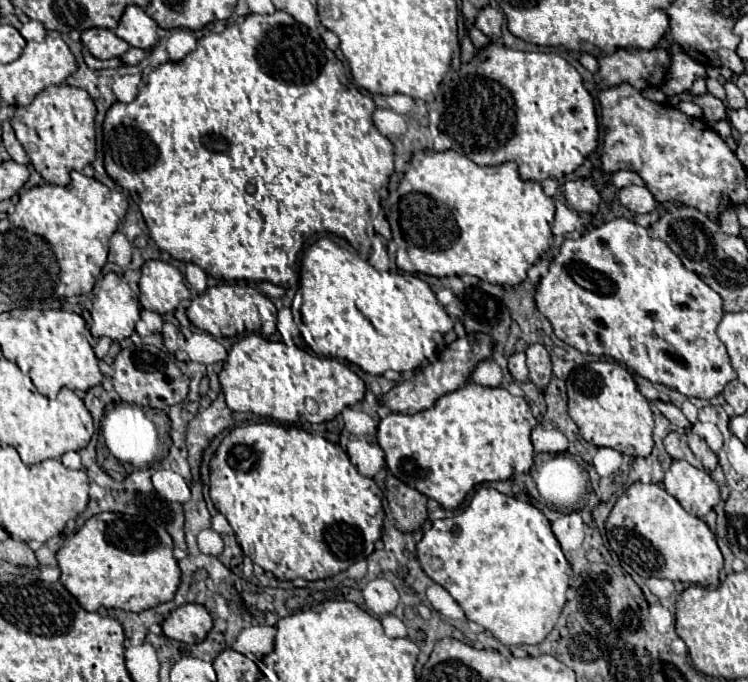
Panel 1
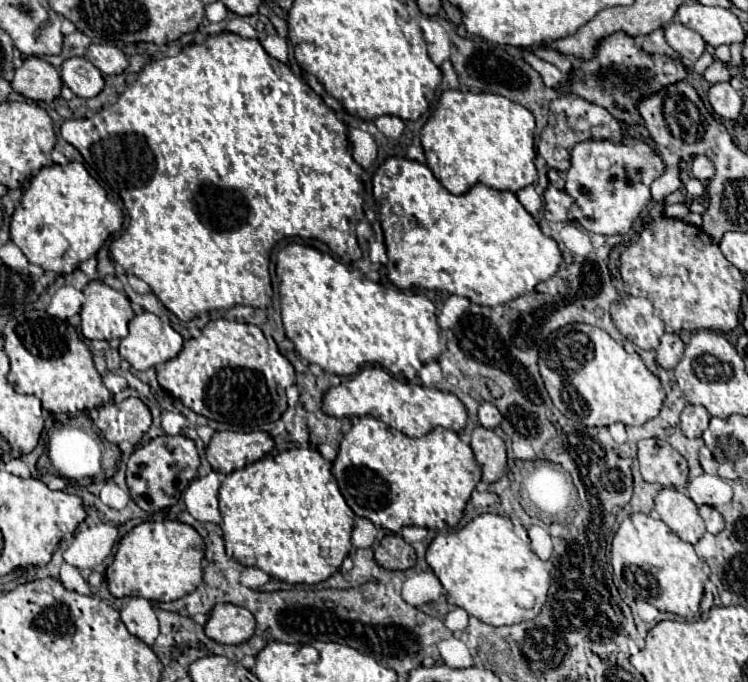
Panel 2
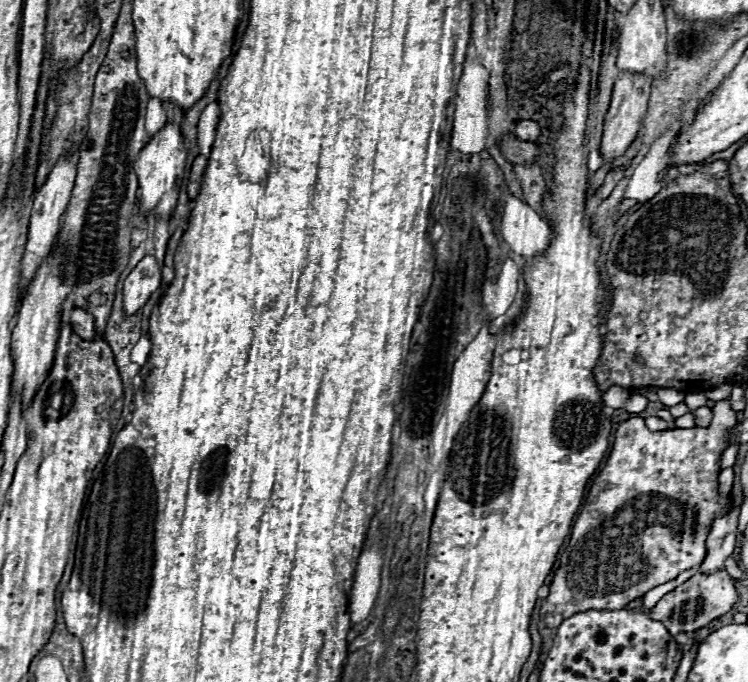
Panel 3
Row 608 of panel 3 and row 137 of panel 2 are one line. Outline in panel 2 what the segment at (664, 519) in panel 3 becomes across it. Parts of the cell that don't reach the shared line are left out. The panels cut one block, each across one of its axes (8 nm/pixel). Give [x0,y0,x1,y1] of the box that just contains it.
[538,94,622,172]

